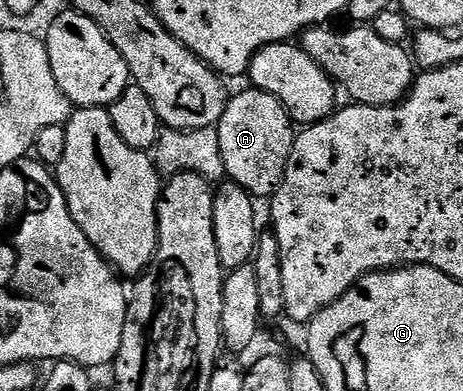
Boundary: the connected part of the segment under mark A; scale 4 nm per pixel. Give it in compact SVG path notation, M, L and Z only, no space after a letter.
M245 88L231 97L217 124L220 136L220 156L224 160L226 178L244 188L255 200L269 199L280 188L288 168L288 156L296 137L296 126L290 113L263 90Z

